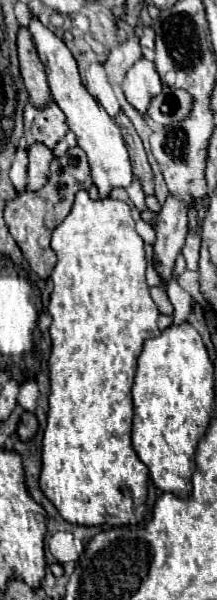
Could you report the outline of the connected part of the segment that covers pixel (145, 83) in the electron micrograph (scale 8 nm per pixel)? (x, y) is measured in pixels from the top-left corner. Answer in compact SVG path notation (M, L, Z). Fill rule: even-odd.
M141 57L129 71L123 81L123 91L127 101L141 113L147 115L147 107L151 97L159 95L163 89L159 73L155 71L153 61Z

